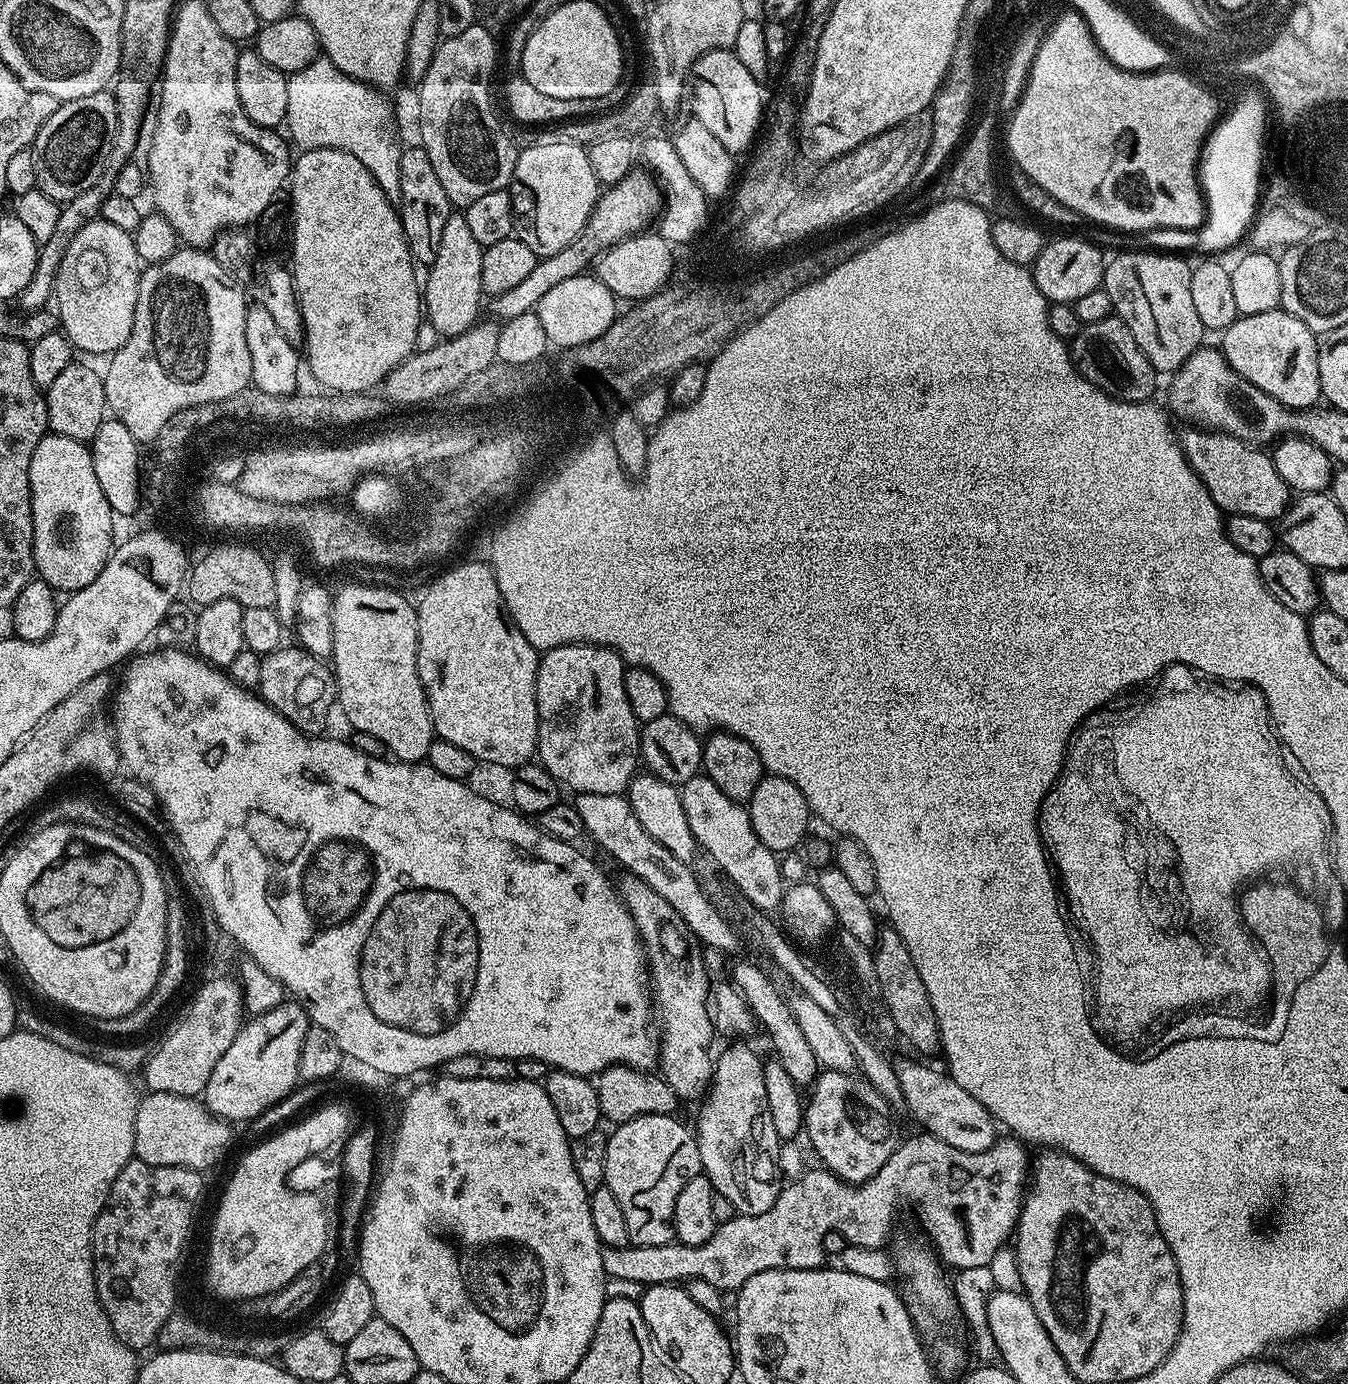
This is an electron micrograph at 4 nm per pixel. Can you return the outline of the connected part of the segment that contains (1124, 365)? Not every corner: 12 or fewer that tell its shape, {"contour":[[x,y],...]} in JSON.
{"contour":[[1115,314],[1083,325],[1072,362],[1115,400],[1153,399],[1158,373]]}

